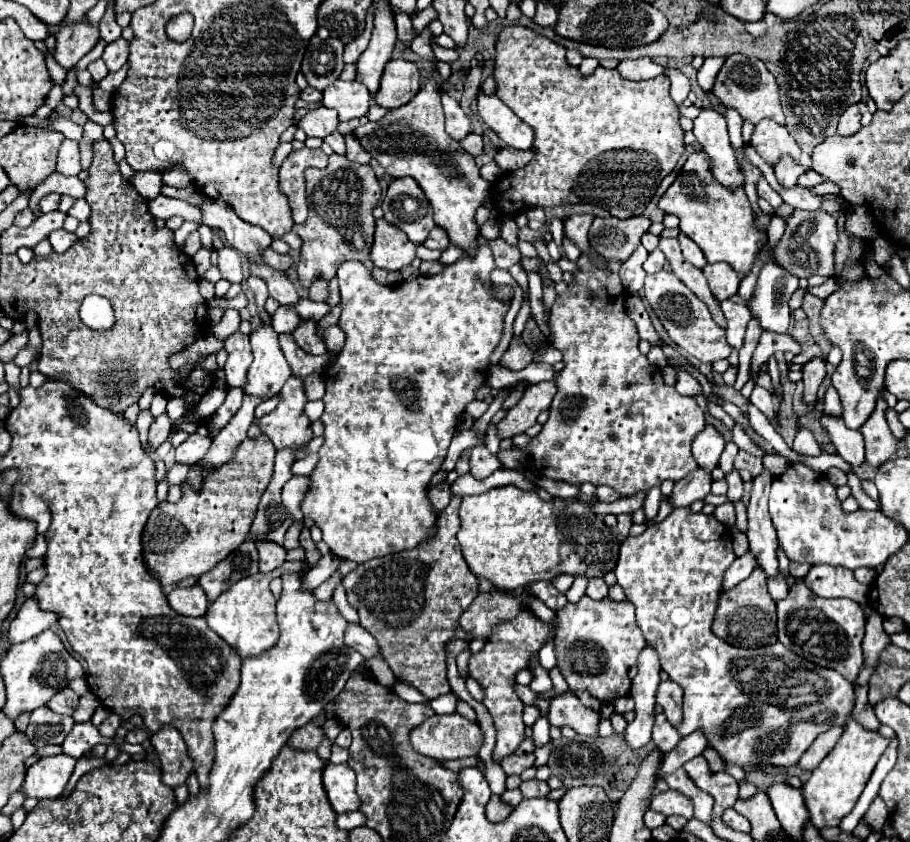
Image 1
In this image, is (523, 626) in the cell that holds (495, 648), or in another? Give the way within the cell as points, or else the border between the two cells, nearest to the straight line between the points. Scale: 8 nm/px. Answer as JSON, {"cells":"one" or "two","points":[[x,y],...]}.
{"cells":"one","points":[[512,647]]}

